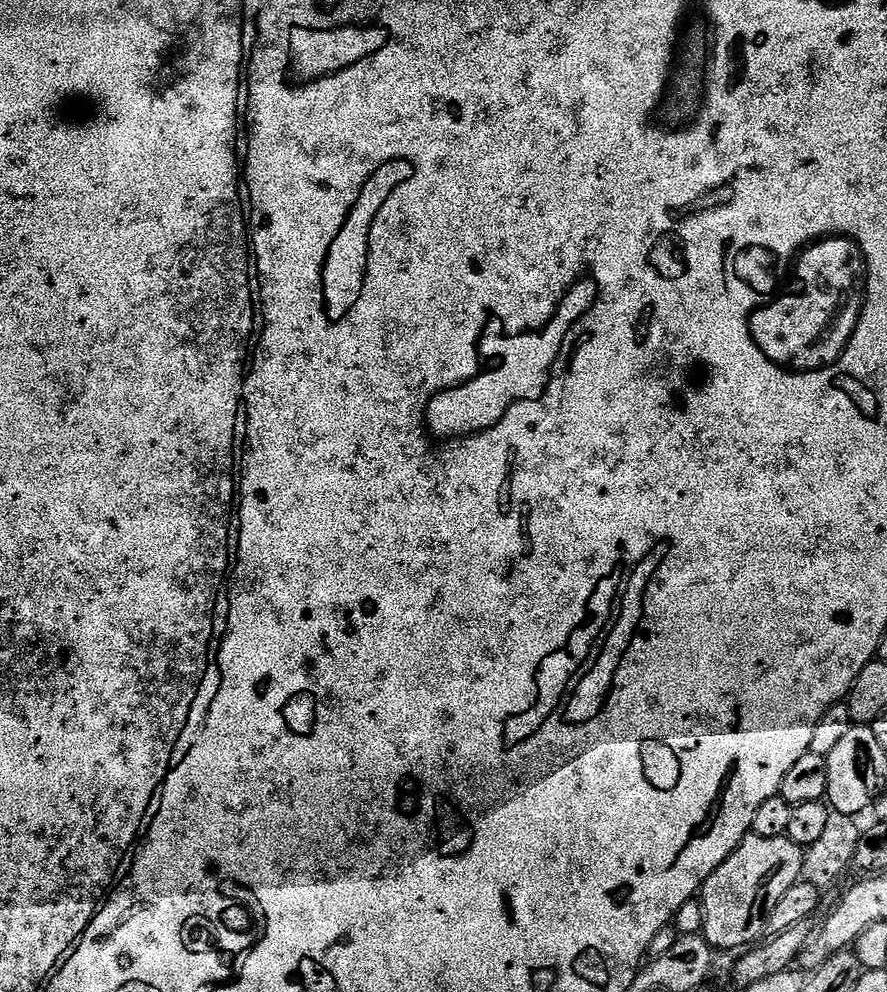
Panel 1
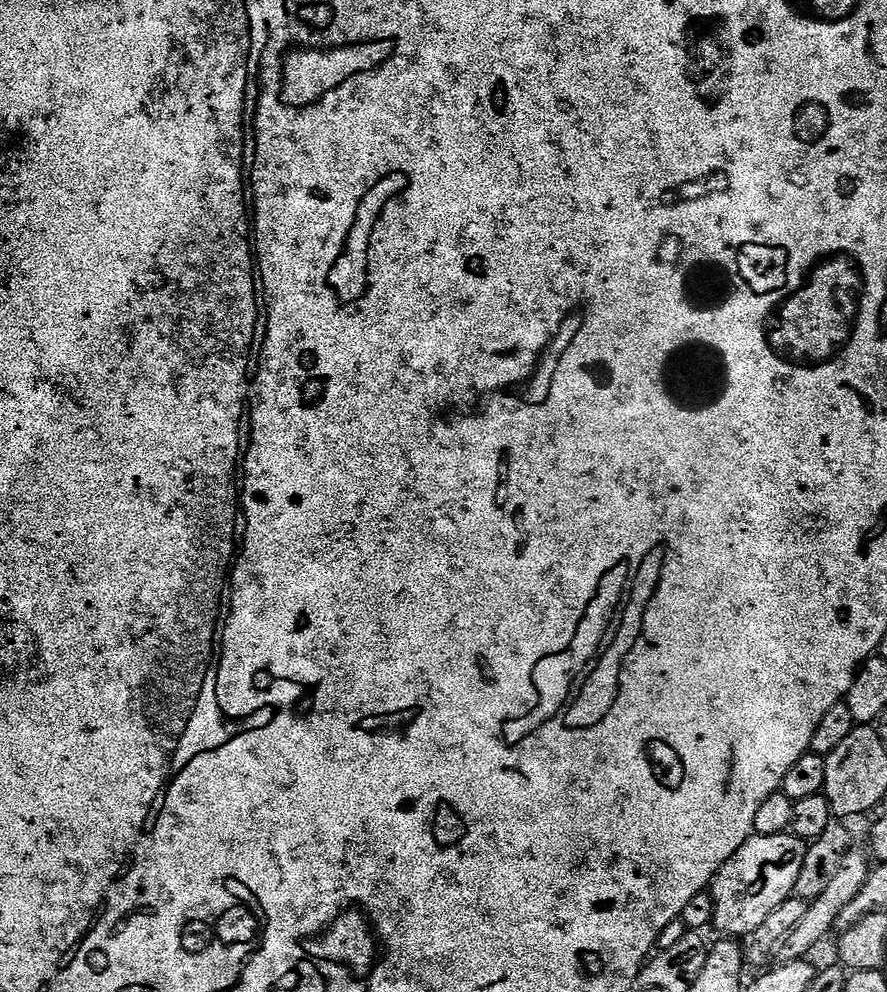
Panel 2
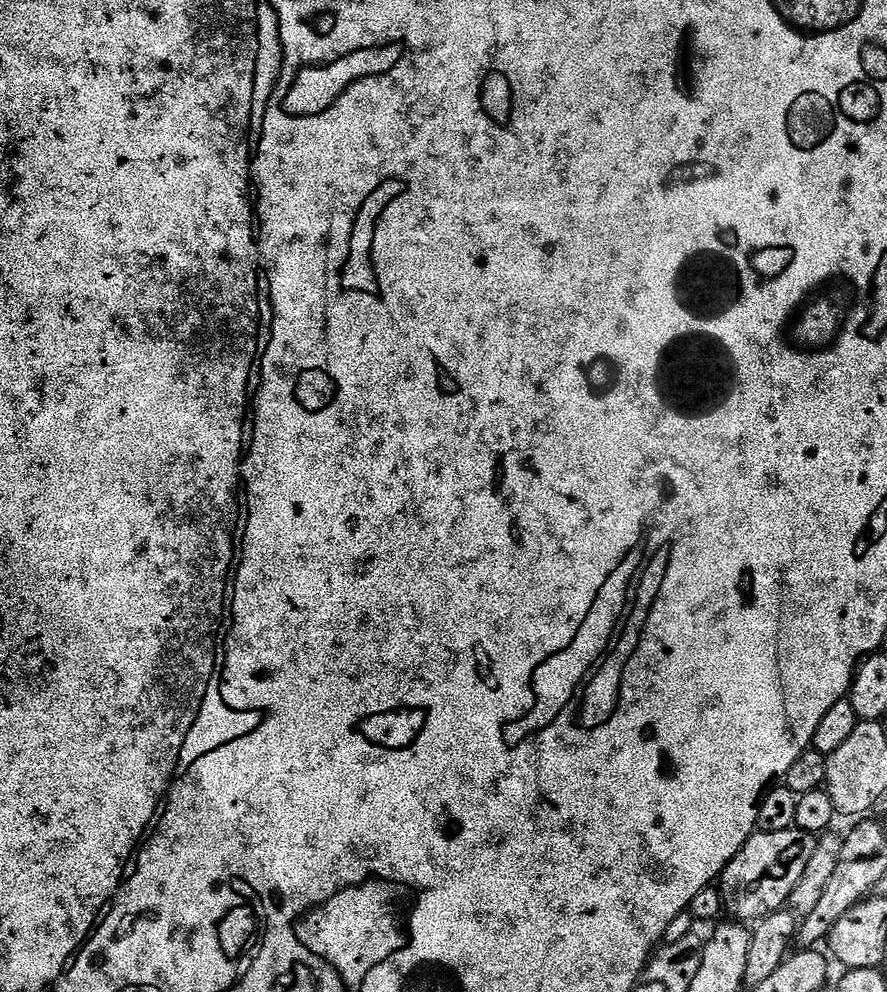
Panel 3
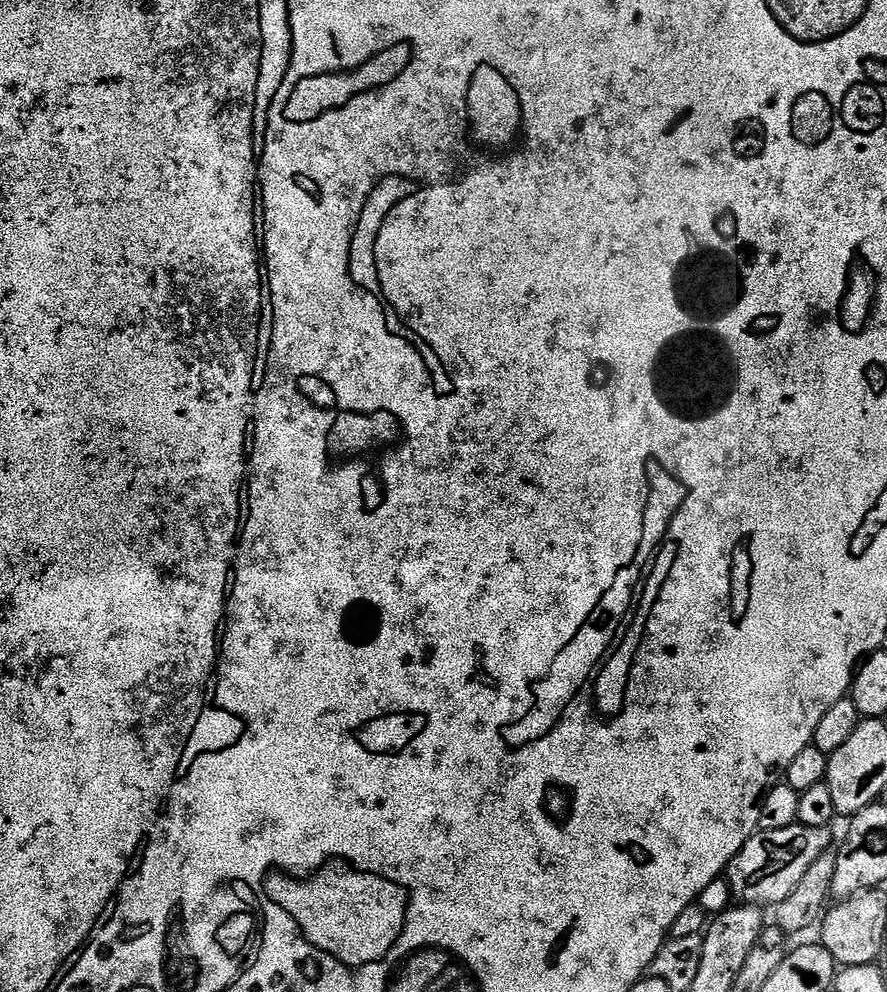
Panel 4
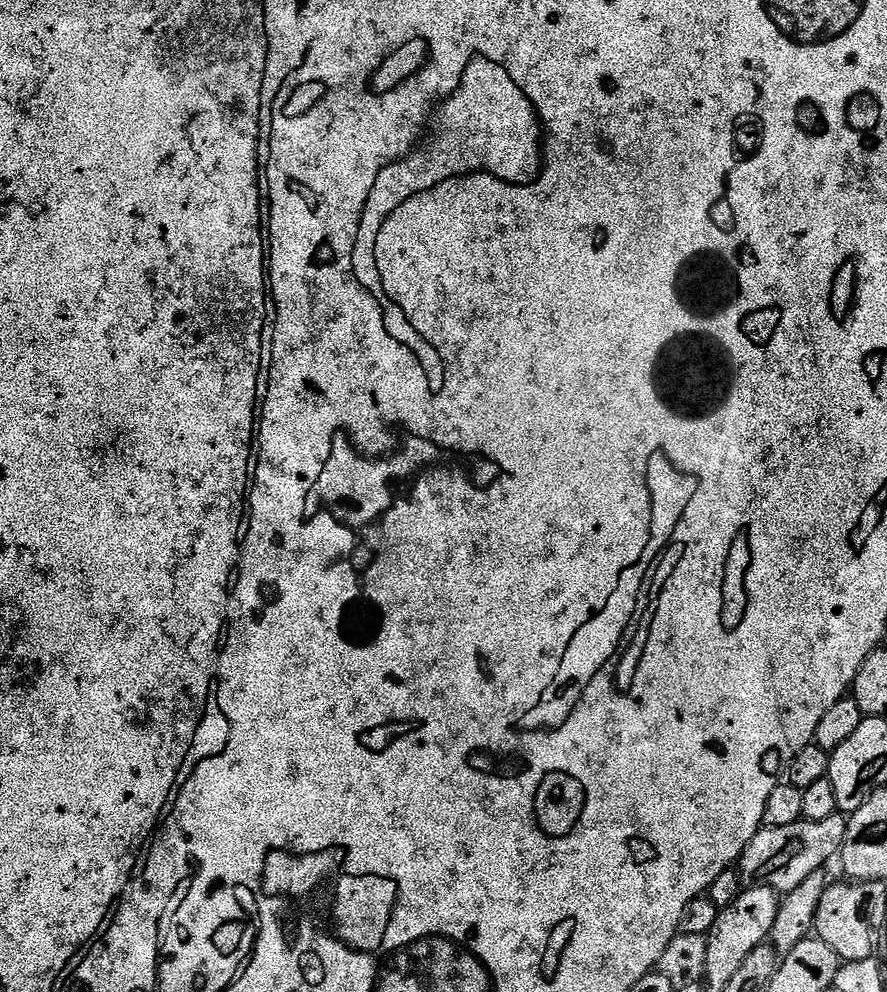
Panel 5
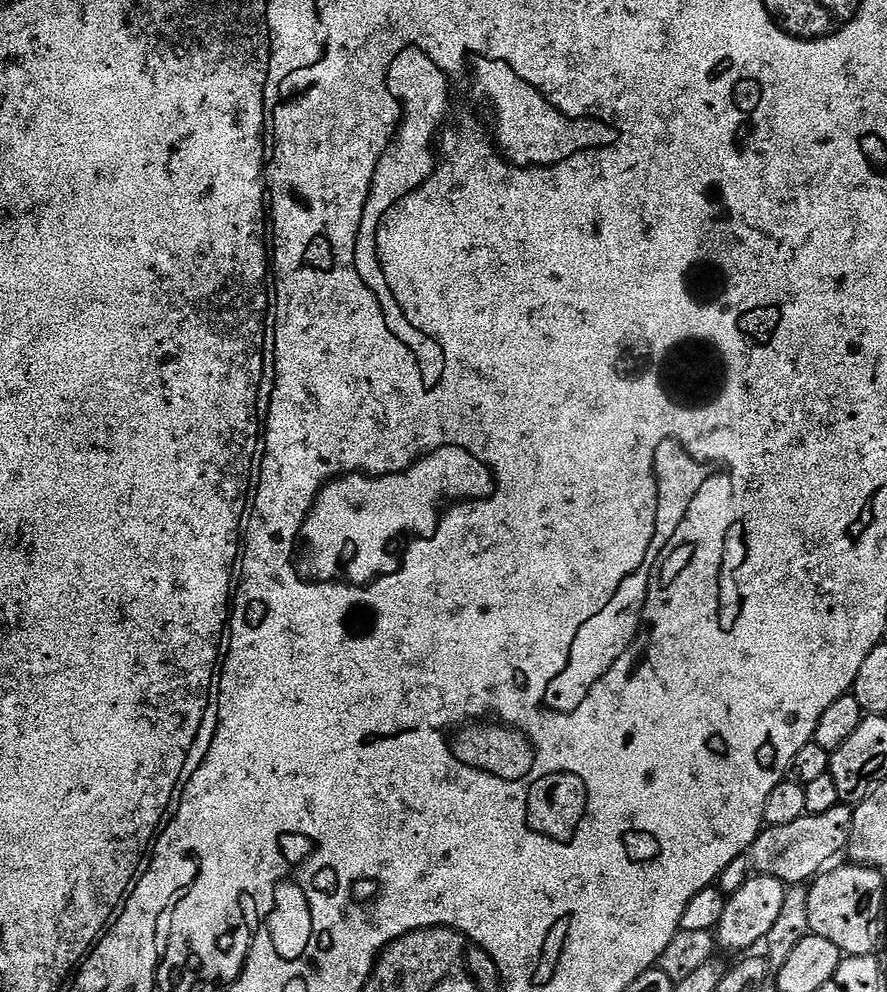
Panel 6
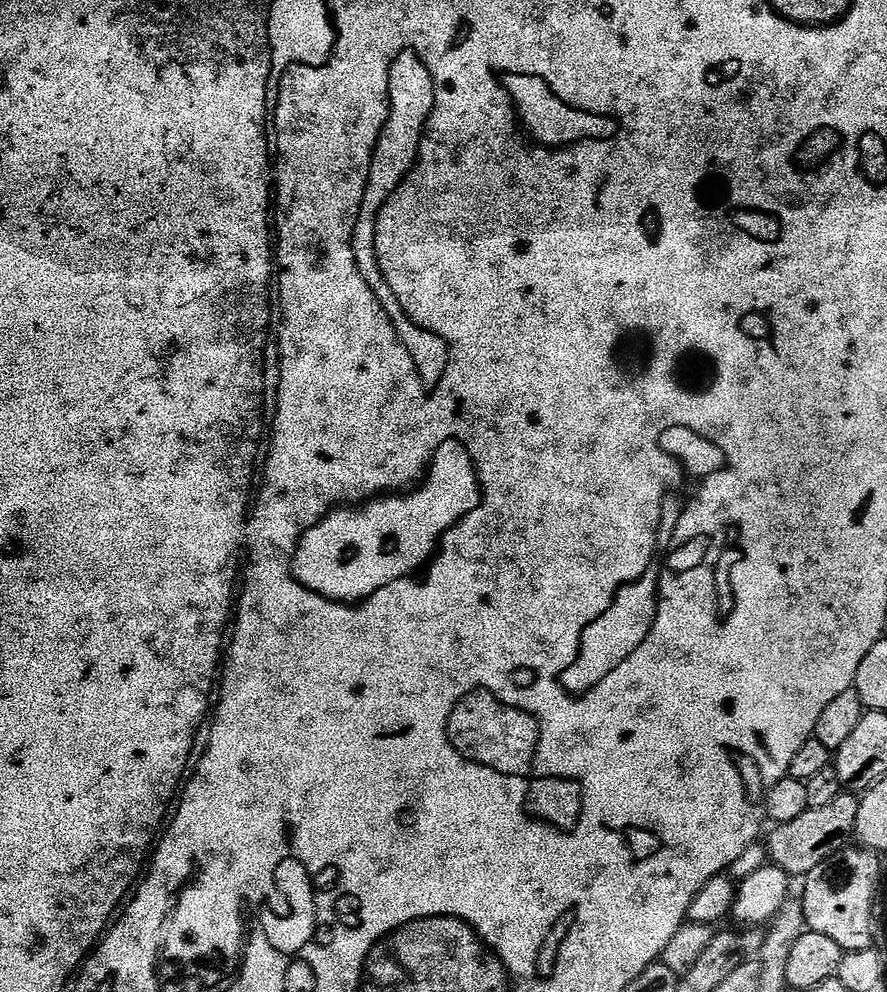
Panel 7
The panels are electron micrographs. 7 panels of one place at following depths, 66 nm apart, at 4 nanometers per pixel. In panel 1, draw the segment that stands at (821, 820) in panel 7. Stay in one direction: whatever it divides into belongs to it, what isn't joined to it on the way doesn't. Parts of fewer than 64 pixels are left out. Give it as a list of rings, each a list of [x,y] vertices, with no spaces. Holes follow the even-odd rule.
[[[750,834],[738,850],[734,850],[734,854],[706,878],[698,893],[704,941],[714,950],[744,950],[755,945],[765,935],[770,910],[778,906],[782,894],[786,894],[790,886],[800,883],[803,875],[804,849],[800,845],[789,840],[787,835],[764,838]]]

